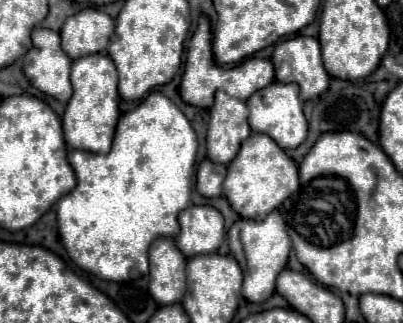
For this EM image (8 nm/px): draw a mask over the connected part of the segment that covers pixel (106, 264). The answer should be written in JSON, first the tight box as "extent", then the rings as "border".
{"extent":[57,93,197,281],"border":[[[151,93],[133,111],[121,115],[115,127],[111,151],[107,155],[71,151],[69,163],[77,175],[77,187],[57,203],[59,237],[69,257],[81,269],[107,281],[139,279],[147,275],[147,249],[151,241],[157,237],[175,237],[179,233],[177,215],[189,207],[195,157],[197,135],[179,107],[163,93]]]}

